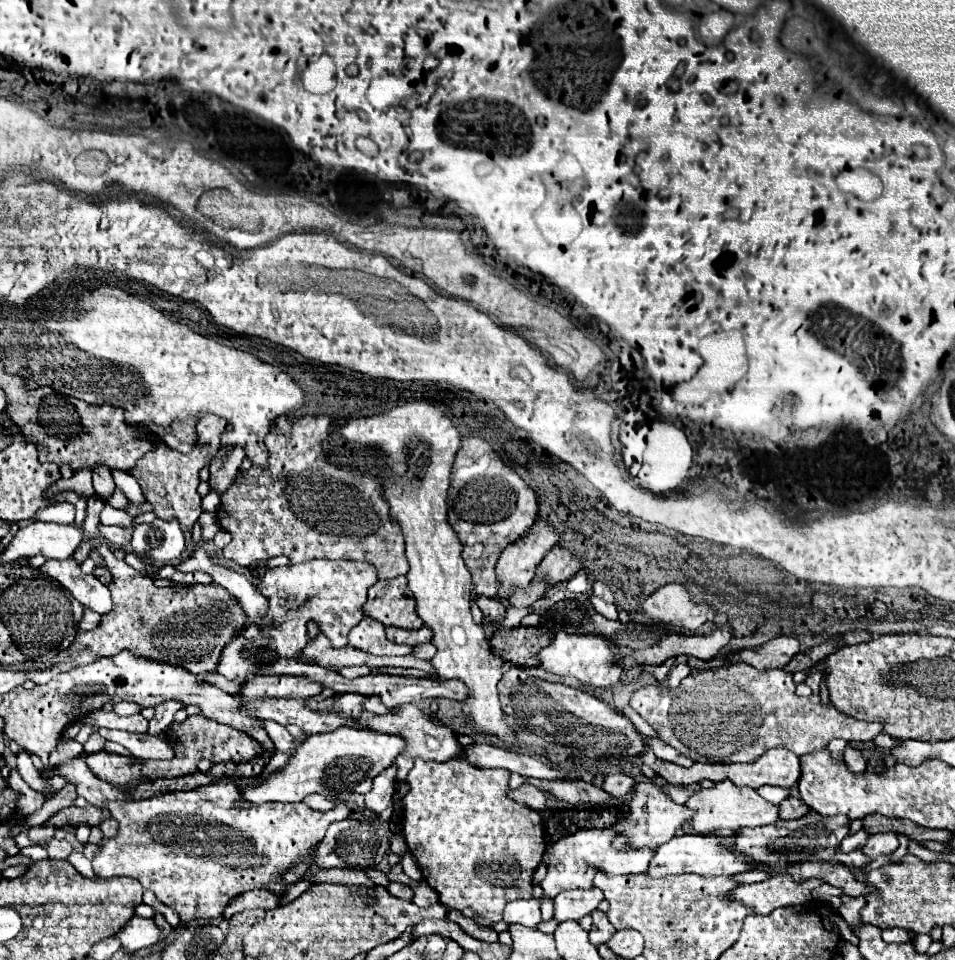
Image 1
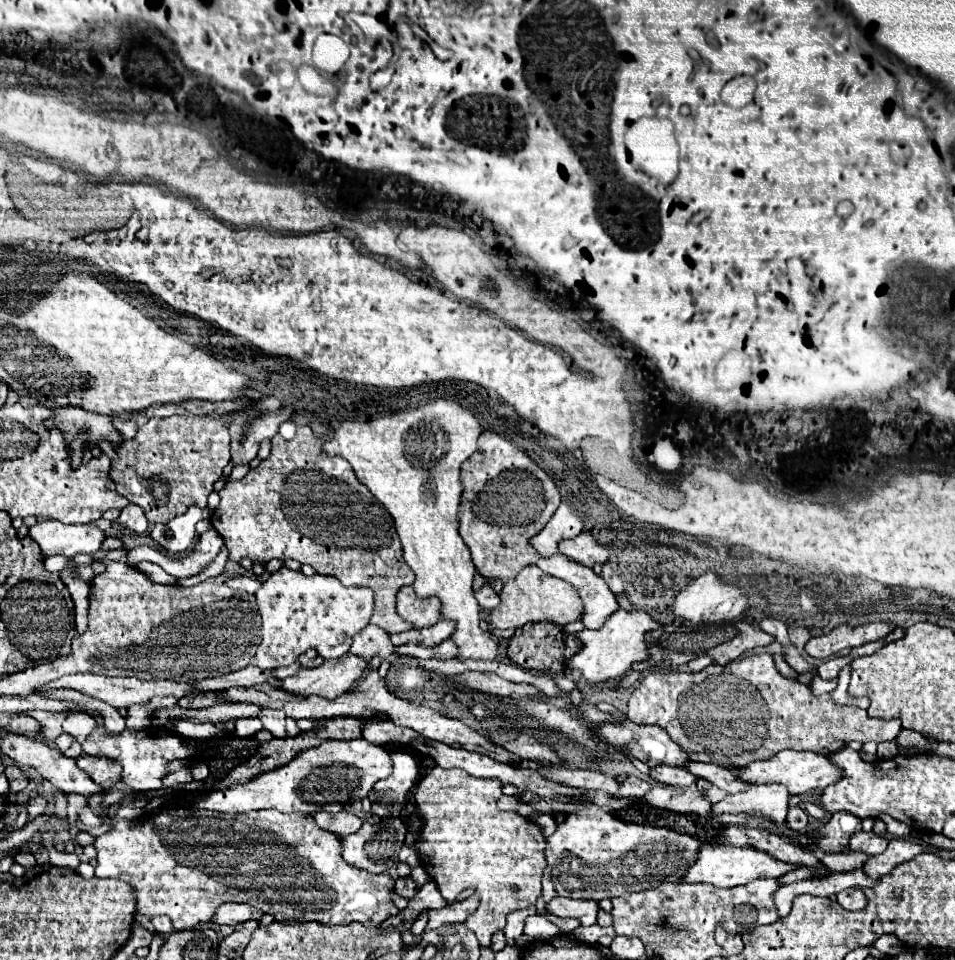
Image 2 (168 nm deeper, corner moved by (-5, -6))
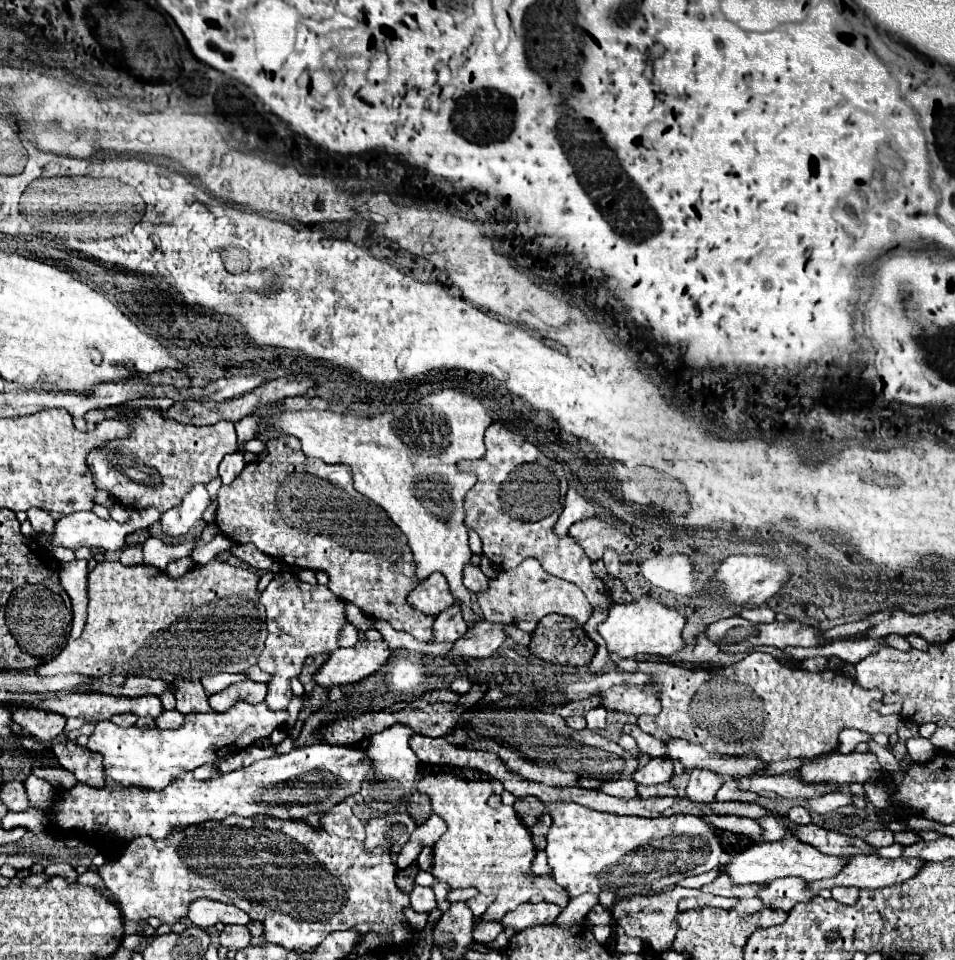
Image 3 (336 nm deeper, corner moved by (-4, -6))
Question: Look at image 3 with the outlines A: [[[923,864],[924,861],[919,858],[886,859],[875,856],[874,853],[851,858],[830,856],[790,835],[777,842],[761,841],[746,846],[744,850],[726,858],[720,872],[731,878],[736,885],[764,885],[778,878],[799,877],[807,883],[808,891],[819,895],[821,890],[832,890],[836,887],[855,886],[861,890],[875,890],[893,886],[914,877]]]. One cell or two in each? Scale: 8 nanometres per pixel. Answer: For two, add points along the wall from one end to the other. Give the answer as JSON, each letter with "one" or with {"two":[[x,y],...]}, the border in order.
{"A":{"two":[[850,858],[833,876],[807,883]]}}

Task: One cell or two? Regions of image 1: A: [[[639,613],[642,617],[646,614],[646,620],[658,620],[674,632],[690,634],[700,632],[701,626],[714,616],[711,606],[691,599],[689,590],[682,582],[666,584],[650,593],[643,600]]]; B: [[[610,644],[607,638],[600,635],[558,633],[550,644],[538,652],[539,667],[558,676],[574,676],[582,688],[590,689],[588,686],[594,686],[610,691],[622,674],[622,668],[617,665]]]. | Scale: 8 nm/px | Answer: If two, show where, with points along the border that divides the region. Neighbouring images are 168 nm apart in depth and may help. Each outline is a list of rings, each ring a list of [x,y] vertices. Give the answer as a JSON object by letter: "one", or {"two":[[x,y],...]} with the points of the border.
{"A":"one","B":"one"}

